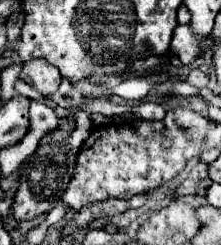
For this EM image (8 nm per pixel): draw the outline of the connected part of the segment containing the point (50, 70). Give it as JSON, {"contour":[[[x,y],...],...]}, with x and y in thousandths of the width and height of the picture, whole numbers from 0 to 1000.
{"contour":[[[149,241],[149,249],[113,257],[86,314],[131,331],[131,347],[149,363],[167,363],[176,380],[195,380],[195,388],[249,380],[267,339],[276,339],[267,290],[231,257],[195,249],[195,241]]]}

